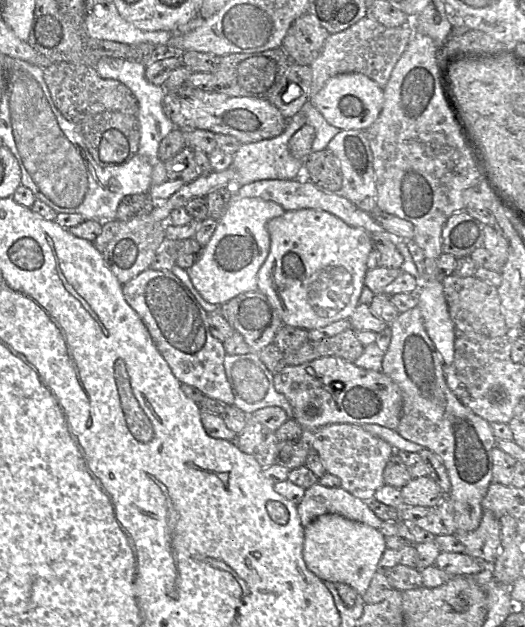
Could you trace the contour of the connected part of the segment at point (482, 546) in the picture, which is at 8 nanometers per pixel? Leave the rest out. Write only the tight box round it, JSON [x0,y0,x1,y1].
[455,511,500,565]

